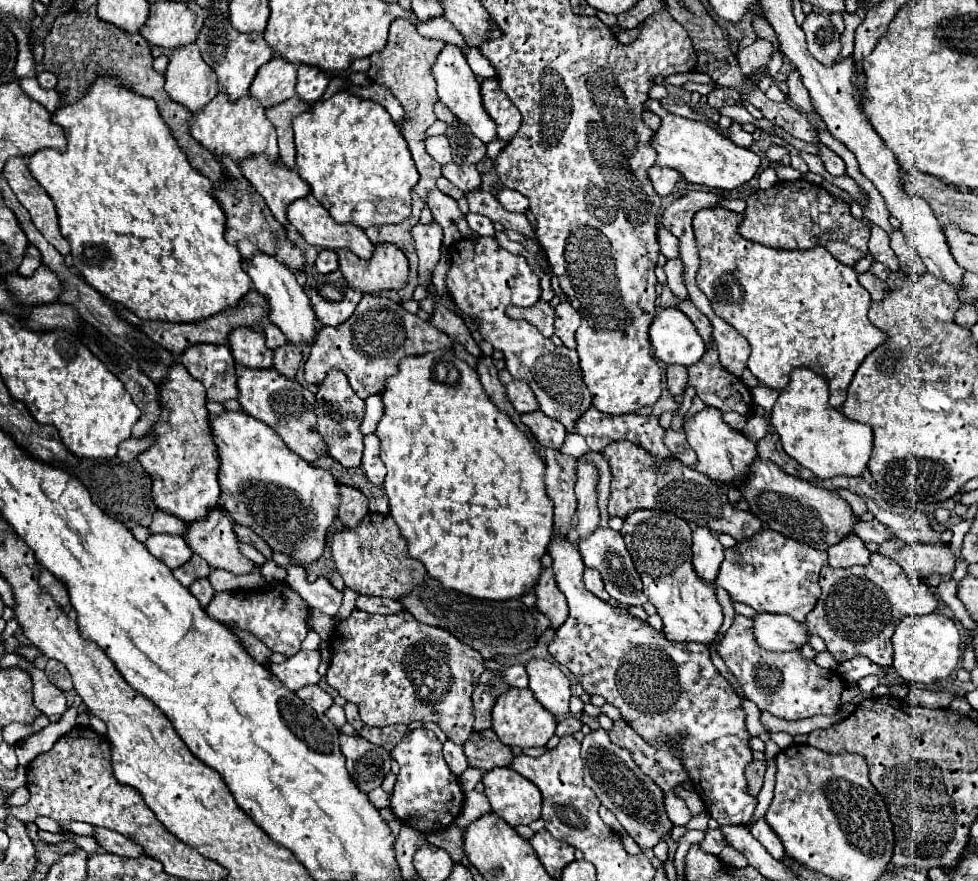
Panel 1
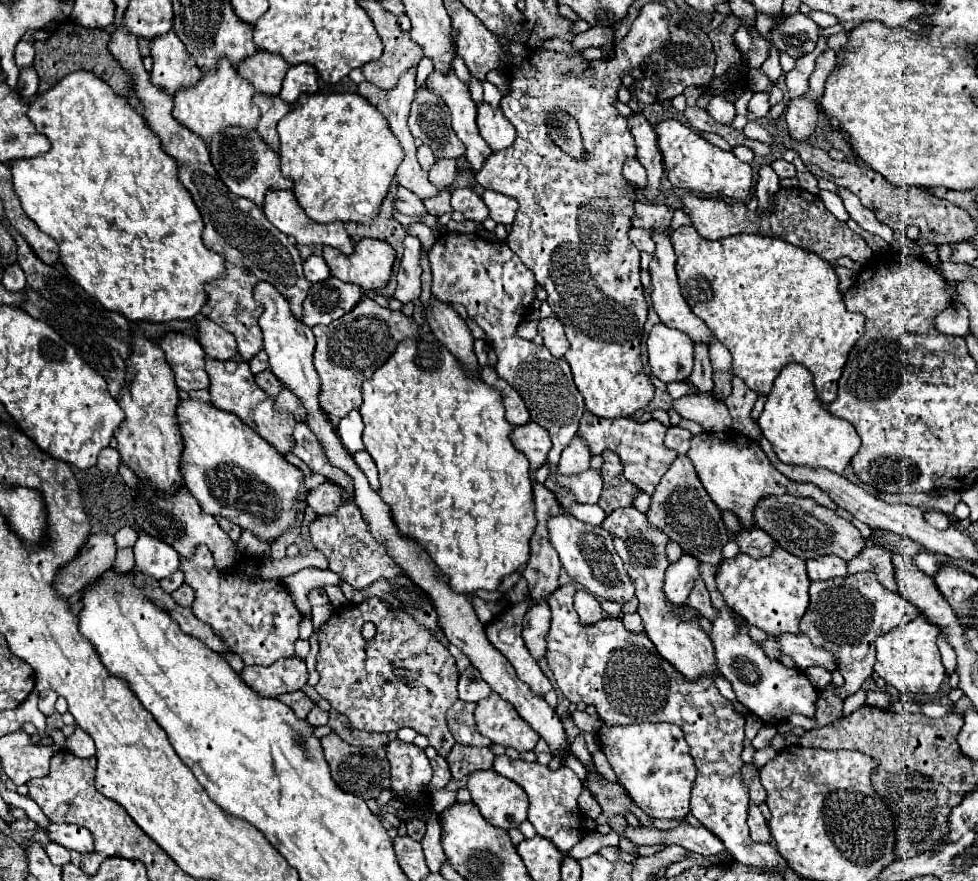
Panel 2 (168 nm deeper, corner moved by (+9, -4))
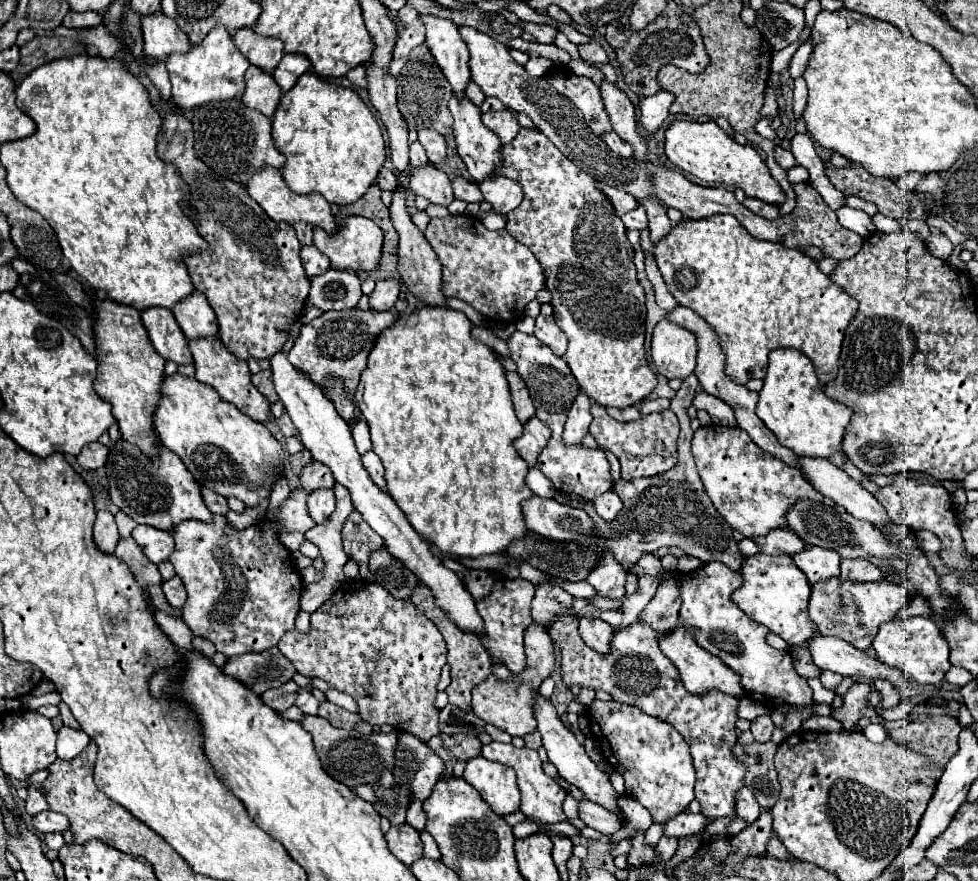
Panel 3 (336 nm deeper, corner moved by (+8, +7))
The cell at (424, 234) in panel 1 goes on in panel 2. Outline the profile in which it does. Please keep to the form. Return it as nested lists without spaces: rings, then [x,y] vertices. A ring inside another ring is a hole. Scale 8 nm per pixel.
[[[405,237],[403,241],[405,251],[401,259],[401,271],[397,271],[397,289],[393,293],[393,299],[401,303],[417,301],[421,295],[421,267],[419,267],[419,249],[421,243],[417,237]]]

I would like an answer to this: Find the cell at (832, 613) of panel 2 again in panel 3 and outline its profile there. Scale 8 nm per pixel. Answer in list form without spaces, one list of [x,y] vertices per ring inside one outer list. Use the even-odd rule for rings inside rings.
[[[828,578],[820,580],[812,586],[810,606],[808,614],[810,620],[816,624],[818,634],[836,636],[846,640],[858,650],[868,650],[872,646],[872,640],[878,632],[878,626],[884,622],[890,622],[898,616],[898,612],[906,604],[906,590],[900,584],[892,582],[848,582],[842,578]],[[862,610],[862,614],[860,614]]]

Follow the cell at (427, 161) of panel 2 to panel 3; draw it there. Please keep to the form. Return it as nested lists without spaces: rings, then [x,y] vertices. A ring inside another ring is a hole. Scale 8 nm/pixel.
[[[412,142],[410,144],[410,166],[424,166],[428,164],[428,158],[426,158],[426,152],[422,148],[420,142]]]

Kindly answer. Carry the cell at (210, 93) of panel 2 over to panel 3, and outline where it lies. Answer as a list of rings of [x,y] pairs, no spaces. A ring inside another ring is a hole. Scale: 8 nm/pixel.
[[[214,28],[210,36],[198,46],[194,46],[186,54],[168,56],[166,68],[172,80],[172,100],[186,112],[206,104],[206,102],[222,102],[242,98],[246,90],[244,74],[250,68],[248,58],[244,58],[232,42],[232,36],[224,28]]]

